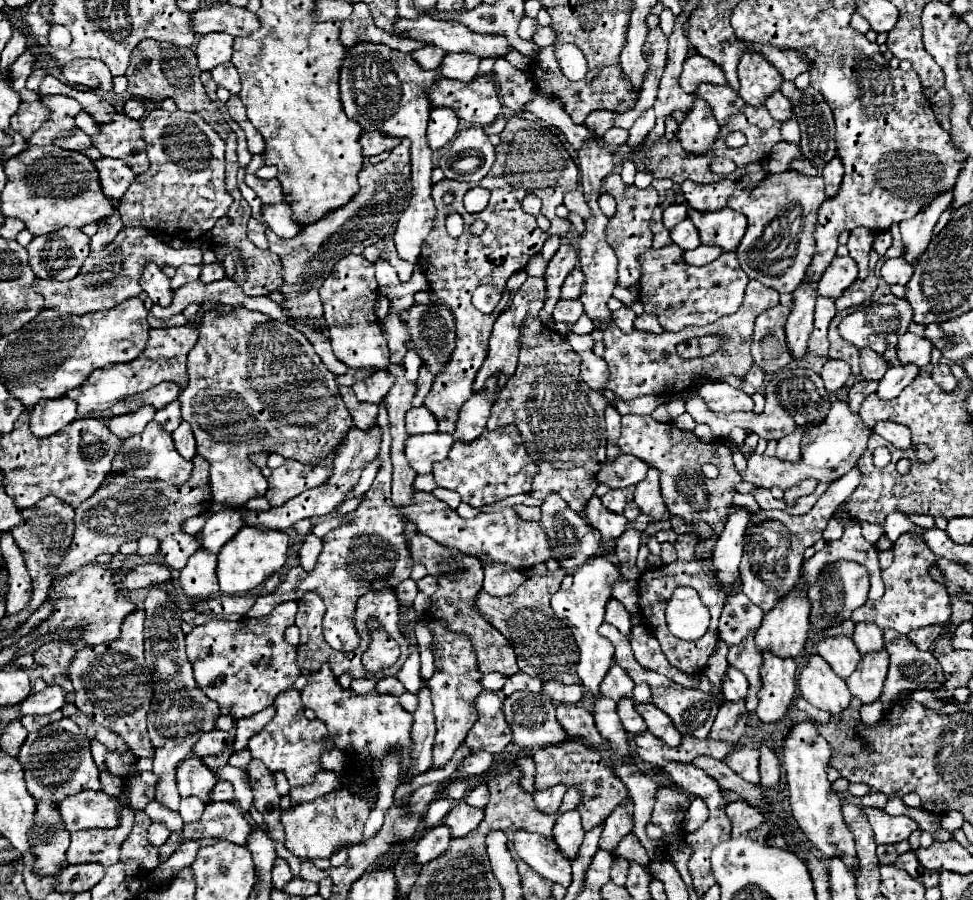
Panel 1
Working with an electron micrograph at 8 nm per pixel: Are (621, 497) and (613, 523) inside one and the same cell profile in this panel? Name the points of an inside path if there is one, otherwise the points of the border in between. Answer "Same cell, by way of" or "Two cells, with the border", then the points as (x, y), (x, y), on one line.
Two cells, with the border (601, 498), (600, 501), (606, 509), (609, 509), (611, 512), (614, 513), (623, 514)

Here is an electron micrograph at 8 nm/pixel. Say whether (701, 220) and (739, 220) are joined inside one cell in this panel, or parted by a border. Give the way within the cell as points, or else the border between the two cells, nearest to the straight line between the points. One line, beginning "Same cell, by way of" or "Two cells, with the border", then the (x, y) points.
Same cell, by way of (727, 224)

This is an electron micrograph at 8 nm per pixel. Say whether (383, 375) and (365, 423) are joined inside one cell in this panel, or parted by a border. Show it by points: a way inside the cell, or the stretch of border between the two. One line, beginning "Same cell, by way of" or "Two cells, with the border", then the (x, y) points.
Two cells, with the border (352, 386), (355, 396), (360, 401), (375, 403), (376, 405), (379, 405)

